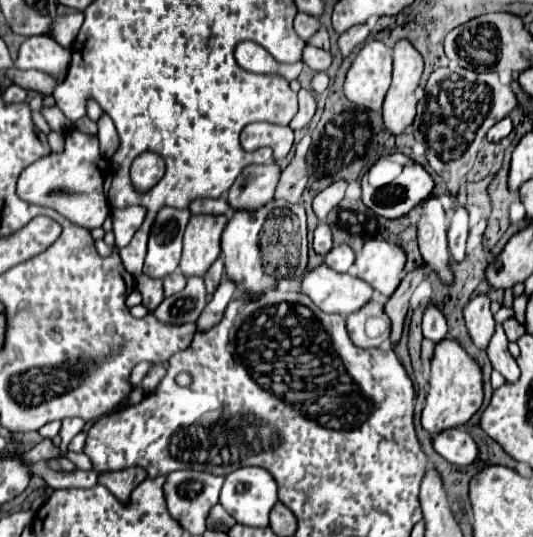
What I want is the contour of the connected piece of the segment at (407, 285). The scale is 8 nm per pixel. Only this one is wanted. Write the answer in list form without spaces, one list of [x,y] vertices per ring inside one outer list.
[[[420,267],[414,273],[408,273],[402,283],[398,285],[398,289],[392,293],[392,297],[388,299],[388,303],[384,305],[384,313],[390,317],[392,321],[392,335],[390,335],[390,343],[396,345],[402,337],[402,329],[404,329],[404,319],[408,313],[408,301],[412,291],[416,289],[416,285],[420,281],[424,281],[428,277],[428,269]]]

